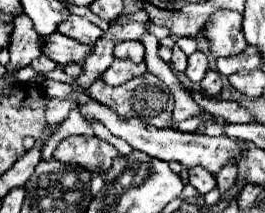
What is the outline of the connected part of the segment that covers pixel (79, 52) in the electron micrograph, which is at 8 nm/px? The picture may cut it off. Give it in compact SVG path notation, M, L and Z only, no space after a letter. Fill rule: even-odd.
M60 33L46 37L42 43L42 55L50 57L60 69L68 63L82 63L90 51L92 47L82 47L82 43L74 43L74 39L66 39Z

